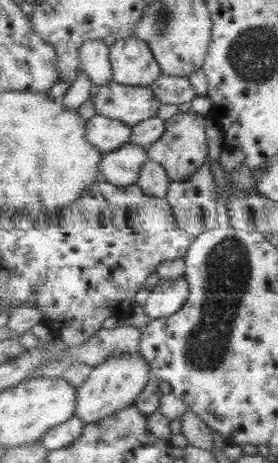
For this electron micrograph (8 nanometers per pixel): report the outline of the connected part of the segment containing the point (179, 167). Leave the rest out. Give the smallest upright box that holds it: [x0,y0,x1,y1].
[147,111,209,182]

